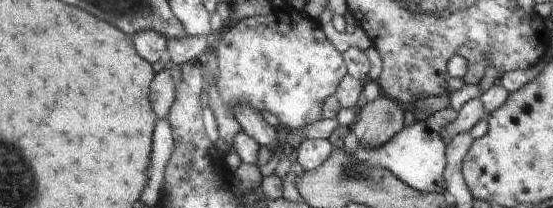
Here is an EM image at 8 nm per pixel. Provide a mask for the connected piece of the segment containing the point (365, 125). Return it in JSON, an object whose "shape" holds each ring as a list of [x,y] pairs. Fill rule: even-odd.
{"shape":[[[380,94],[375,100],[359,105],[358,119],[351,127],[358,140],[370,147],[381,147],[403,131],[403,110],[390,96]]]}

